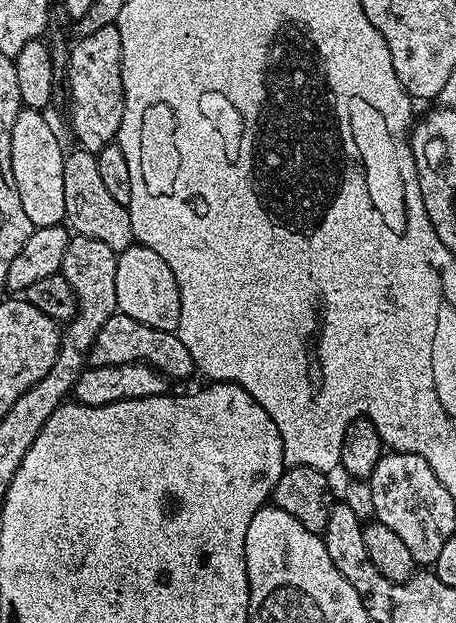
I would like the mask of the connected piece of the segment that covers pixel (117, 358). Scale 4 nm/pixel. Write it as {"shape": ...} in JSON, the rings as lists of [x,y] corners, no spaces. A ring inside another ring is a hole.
{"shape":[[[116,312],[104,324],[104,328],[100,328],[90,349],[89,361],[95,366],[143,362],[171,380],[195,373],[192,355],[188,353],[188,348],[184,348],[184,340],[180,340],[175,331],[148,328],[148,324],[140,324],[140,320],[132,320],[132,316],[121,312]]]}

